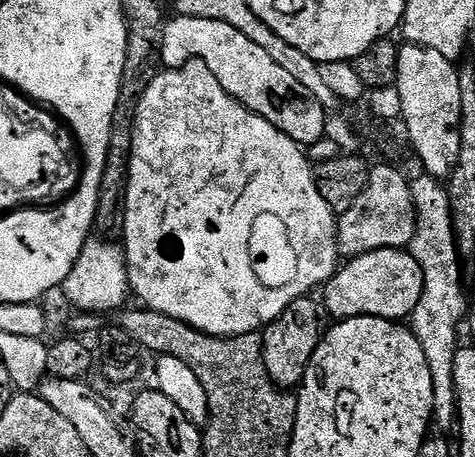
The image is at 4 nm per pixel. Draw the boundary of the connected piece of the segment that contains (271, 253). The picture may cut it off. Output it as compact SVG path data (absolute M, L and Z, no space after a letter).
M196 57L183 63L177 69L165 69L157 78L146 84L133 114L133 146L129 160L129 186L125 192L125 212L123 214L123 248L125 266L129 269L129 288L140 304L156 313L179 319L212 337L238 337L264 330L279 319L295 300L308 298L312 289L324 286L333 278L339 268L337 249L338 218L333 209L319 195L319 187L313 178L314 166L305 158L306 150L292 141L286 133L281 133L267 119L253 113L241 105L211 75L211 67Z

